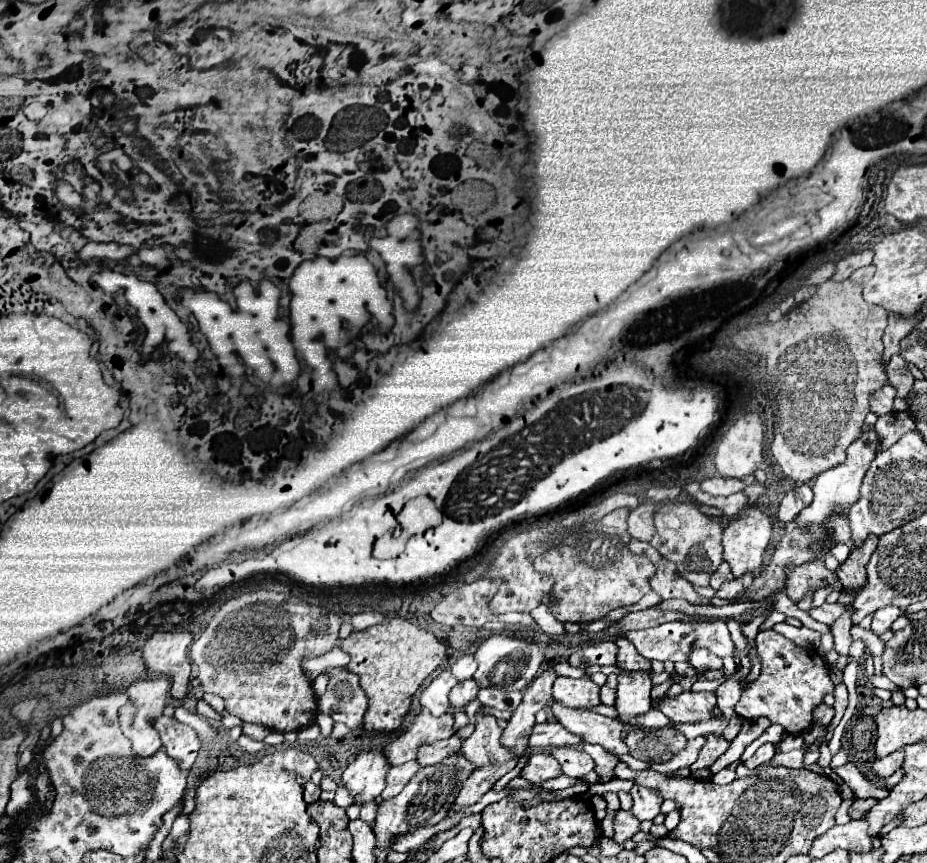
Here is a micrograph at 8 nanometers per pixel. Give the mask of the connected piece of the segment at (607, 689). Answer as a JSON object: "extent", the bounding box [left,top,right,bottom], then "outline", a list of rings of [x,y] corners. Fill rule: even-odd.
{"extent":[600,674,616,706],"outline":[[[610,674],[606,684],[600,688],[600,700],[606,706],[614,704],[614,692],[616,692],[616,674]]]}

